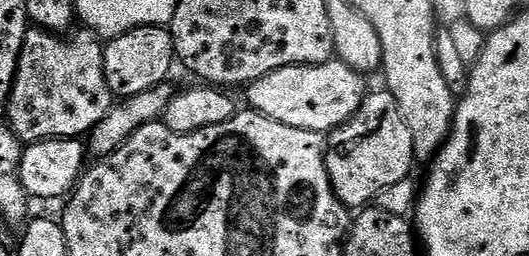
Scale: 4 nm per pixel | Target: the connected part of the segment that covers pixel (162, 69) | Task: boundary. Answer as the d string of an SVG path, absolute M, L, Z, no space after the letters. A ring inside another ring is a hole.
M136 26L123 36L110 38L104 43L103 76L107 76L107 88L111 88L114 99L124 100L139 96L159 84L169 82L175 55L173 35L163 26Z

